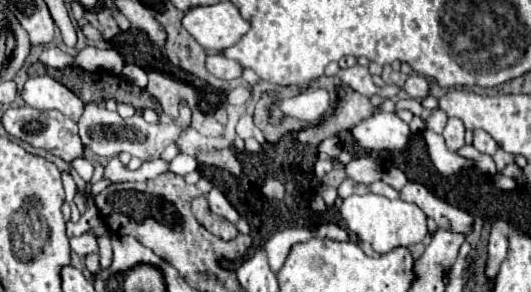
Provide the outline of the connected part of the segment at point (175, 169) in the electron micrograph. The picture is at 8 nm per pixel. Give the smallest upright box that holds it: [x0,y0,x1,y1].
[169,155,197,177]

